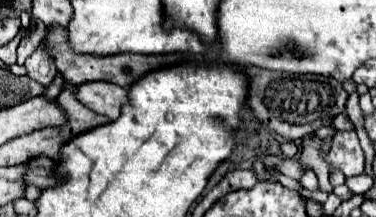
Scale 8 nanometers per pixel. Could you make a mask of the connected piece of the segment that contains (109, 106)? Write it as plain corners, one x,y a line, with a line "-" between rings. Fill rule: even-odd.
85,82
83,86
77,86
75,98
89,110
115,120
119,118
121,106
127,100
127,90
111,82

